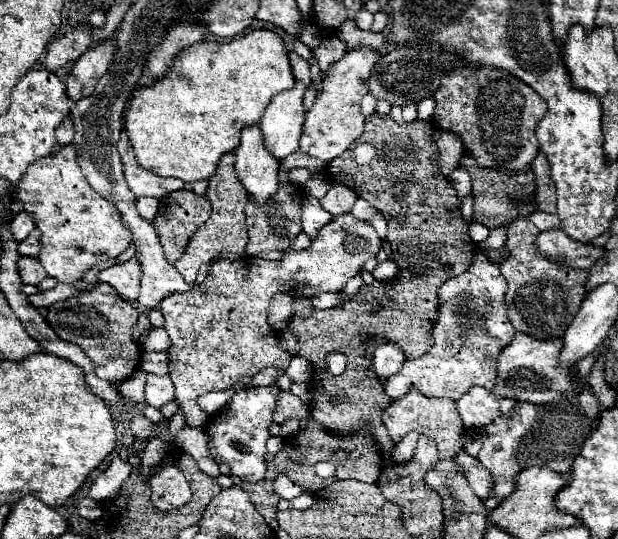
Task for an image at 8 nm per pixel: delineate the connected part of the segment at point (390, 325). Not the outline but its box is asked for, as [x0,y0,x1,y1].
[289,113,477,453]

